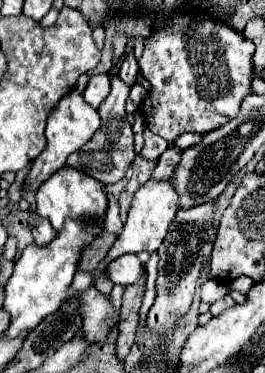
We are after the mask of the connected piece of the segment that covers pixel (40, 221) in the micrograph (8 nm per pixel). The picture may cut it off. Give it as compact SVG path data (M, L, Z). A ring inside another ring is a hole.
M36 213L30 215L28 225L32 229L32 235L34 235L34 243L36 245L46 245L46 243L50 243L58 235L56 229L48 223L48 219L44 219L44 217L36 215Z

